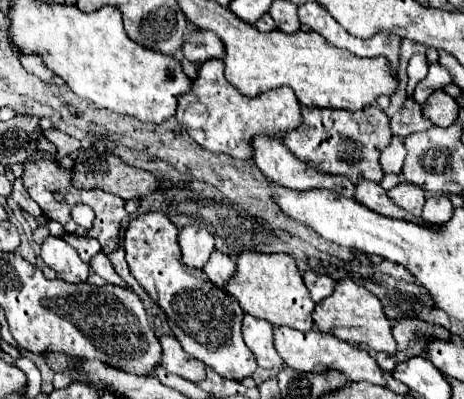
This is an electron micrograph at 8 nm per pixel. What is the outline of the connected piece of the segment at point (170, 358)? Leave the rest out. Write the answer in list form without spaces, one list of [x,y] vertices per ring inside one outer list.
[[[161,336],[159,342],[163,348],[161,366],[167,372],[173,372],[191,382],[201,382],[205,378],[205,364],[183,352],[181,344],[173,336]]]

